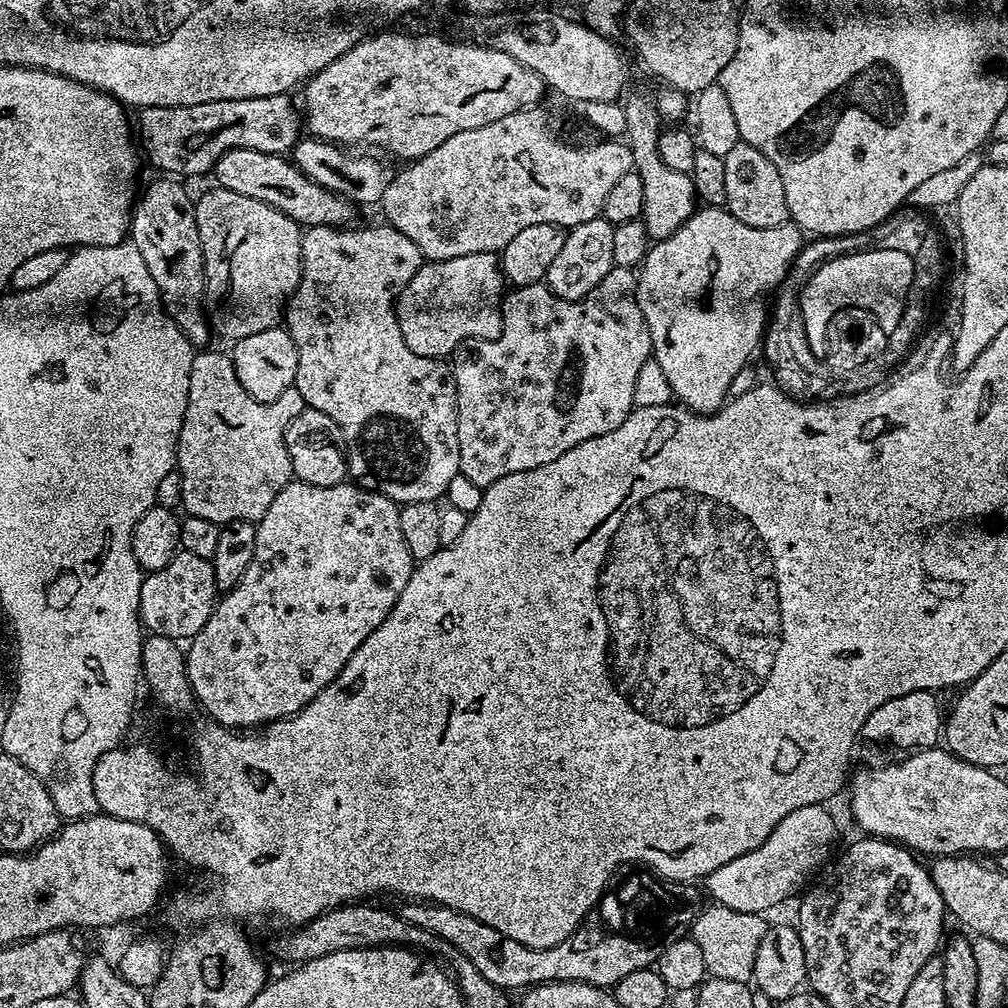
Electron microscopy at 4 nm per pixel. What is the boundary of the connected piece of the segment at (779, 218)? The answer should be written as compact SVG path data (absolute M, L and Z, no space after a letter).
M738 143L728 154L723 156L725 164L726 202L724 208L746 226L776 229L779 224L789 223L790 217L786 206L786 190L778 170L762 150L746 143Z

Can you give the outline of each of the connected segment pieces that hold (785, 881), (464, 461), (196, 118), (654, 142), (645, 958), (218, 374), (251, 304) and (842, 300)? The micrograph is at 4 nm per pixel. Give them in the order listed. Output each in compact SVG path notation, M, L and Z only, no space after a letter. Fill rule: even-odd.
M811 804L794 810L778 822L758 849L712 871L704 879L711 899L738 912L762 914L799 895L815 877L814 872L823 869L833 855L838 832L833 816L826 809L825 805Z
M612 267L606 274L606 278L602 278L602 282L598 282L598 286L588 296L583 296L581 300L575 302L551 302L552 304L544 304L544 296L546 297L546 288L543 283L527 284L521 288L513 287L511 291L503 297L502 300L502 323L499 325L501 334L508 336L518 336L522 342L528 342L528 346L532 348L538 348L538 342L552 342L552 346L556 346L556 354L552 354L550 360L556 360L556 372L548 372L544 378L536 378L536 374L520 374L518 376L518 360L538 360L538 354L512 354L512 360L514 360L514 366L506 366L506 376L512 376L510 382L500 382L500 376L488 376L480 372L480 380L474 384L478 386L480 390L480 398L478 400L468 400L466 398L466 392L468 390L462 390L462 372L466 368L466 374L468 370L476 368L478 364L478 358L474 358L474 354L471 350L466 350L466 362L462 362L462 358L453 355L450 360L450 367L454 374L454 382L456 383L456 409L462 410L458 412L458 454L460 455L460 475L470 478L470 482L474 482L474 486L479 488L489 488L495 480L498 478L506 478L506 474L518 474L522 470L534 470L538 466L546 466L546 462L554 462L554 458L558 458L562 454L566 454L566 450L570 450L574 446L578 446L582 442L586 442L590 438L598 438L602 434L610 434L610 430L618 430L618 426L622 426L622 422L626 422L626 418L632 413L634 407L634 382L638 378L638 370L642 370L642 362L649 360L652 354L652 339L650 338L650 330L646 326L644 321L644 315L640 309L640 299L636 296L636 281L638 279L637 273L631 268L617 268ZM554 378L556 378L556 386L564 390L562 396L556 394L554 390ZM500 386L512 386L512 388L506 388L506 390L512 390L512 392L506 392L508 396L502 398L502 390Z
M291 95L283 96L267 96L266 98L234 98L233 100L219 100L218 102L198 102L198 106L170 106L169 108L142 108L139 109L134 124L140 127L140 136L138 132L138 144L148 155L148 160L156 168L161 168L161 173L171 174L173 177L180 178L184 176L204 176L213 171L216 166L216 160L222 158L222 154L226 154L226 150L238 150L239 148L249 148L250 150L262 150L263 152L275 152L277 154L291 153L292 147L296 145L296 141L302 136L302 112L299 107L292 105Z
M629 95L623 101L626 114L626 143L632 152L633 169L642 178L643 222L653 241L665 240L677 232L698 208L698 195L691 175L678 170L670 170L662 162L658 148L658 138L662 131L662 117L655 103L644 96Z
M404 902L401 905L398 915L410 922L410 926L418 926L439 936L451 951L458 952L470 962L474 962L474 970L478 970L478 974L482 974L486 982L505 990L527 990L537 984L557 984L567 980L608 990L622 978L626 978L626 974L634 974L634 970L639 968L653 967L660 957L658 950L642 950L631 943L630 939L623 939L619 934L608 934L600 944L600 932L591 922L576 928L574 934L558 942L558 946L531 948L522 946L522 942L514 942L514 938L506 938L506 934L494 930L494 926L478 922L470 914L450 910L441 904Z
M200 350L193 355L192 365L190 366L190 394L186 402L186 414L182 422L182 430L180 437L176 443L176 467L175 471L180 473L180 485L182 486L182 494L180 495L180 504L183 511L189 516L197 516L198 518L206 518L206 522L214 522L221 526L234 522L235 520L251 520L258 522L262 518L262 514L266 514L266 510L270 510L270 502L274 502L274 498L287 484L293 483L292 467L290 466L290 454L286 450L286 442L284 435L290 426L290 422L294 422L294 418L298 418L298 414L302 414L305 408L302 394L298 394L295 386L282 390L282 394L278 394L278 398L274 398L274 402L258 402L254 398L250 398L250 394L246 394L246 390L242 390L242 386L238 382L238 374L234 374L234 366L232 365L231 355L227 351L224 352L204 352L208 350Z
M212 186L209 192L202 193L200 200L198 196L195 205L200 249L204 255L206 319L211 331L225 336L228 342L235 342L277 327L300 281L301 225L282 214L282 210L274 210L274 206L258 202L258 198L246 198L246 194L234 194L234 190L219 186Z
M882 249L844 255L837 260L826 262L810 278L804 287L804 293L800 295L807 351L812 353L816 344L820 344L820 336L824 336L824 320L832 316L832 308L836 308L836 304L868 304L868 308L876 308L880 324L893 331L904 315L904 305L911 288L911 280L914 278L914 266L913 257L901 251Z

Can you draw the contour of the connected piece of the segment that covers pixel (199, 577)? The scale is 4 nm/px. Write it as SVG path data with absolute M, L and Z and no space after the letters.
M180 550L166 566L162 566L162 570L145 575L140 587L140 622L151 635L188 642L198 634L198 630L202 630L202 626L206 626L217 599L218 589L211 560Z

